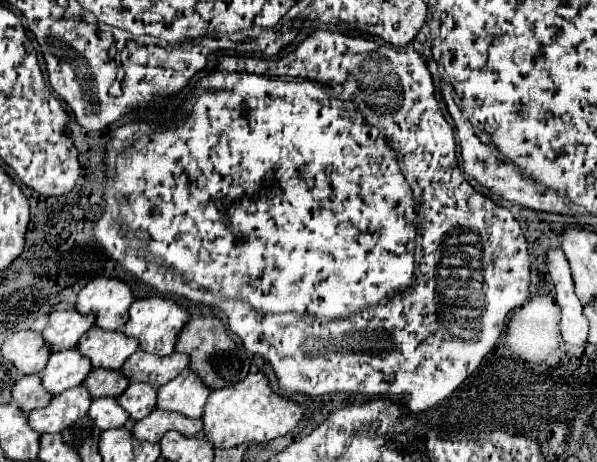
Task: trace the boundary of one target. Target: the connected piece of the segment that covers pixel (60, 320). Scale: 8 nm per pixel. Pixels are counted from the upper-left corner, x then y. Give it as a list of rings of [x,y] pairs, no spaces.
[[[58,310],[50,314],[50,322],[44,328],[44,340],[52,346],[52,352],[76,348],[80,336],[88,332],[96,322],[92,314],[80,314],[78,310]]]

